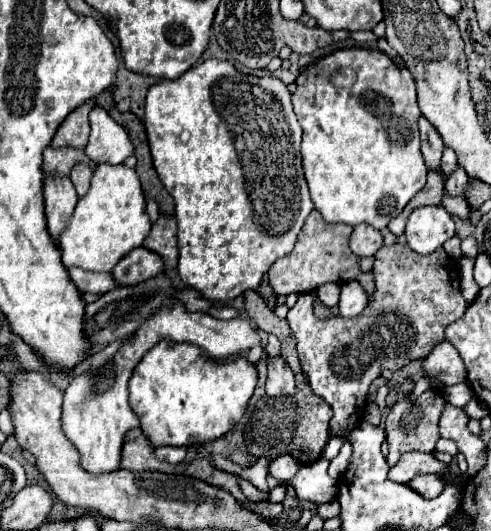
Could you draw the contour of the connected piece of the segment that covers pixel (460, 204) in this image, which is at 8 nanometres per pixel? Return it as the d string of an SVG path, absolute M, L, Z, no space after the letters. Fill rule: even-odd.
M444 190L444 196L442 196L442 206L444 206L452 216L462 218L462 220L466 220L468 214L470 214L470 206L468 206L466 198L462 198L462 196L452 198L452 194L448 194L446 190Z

